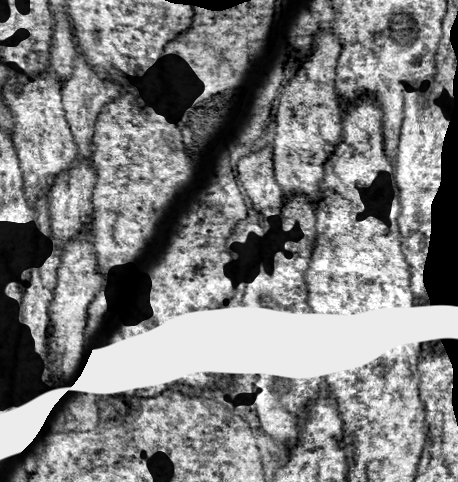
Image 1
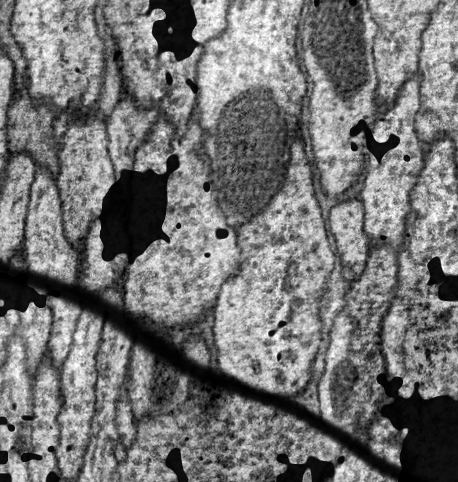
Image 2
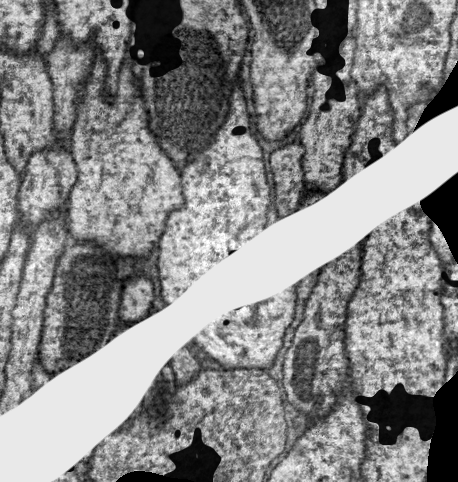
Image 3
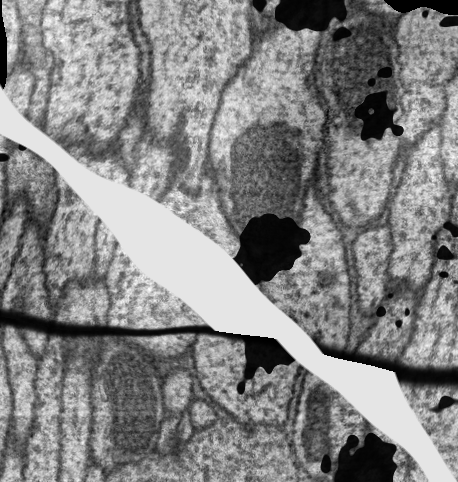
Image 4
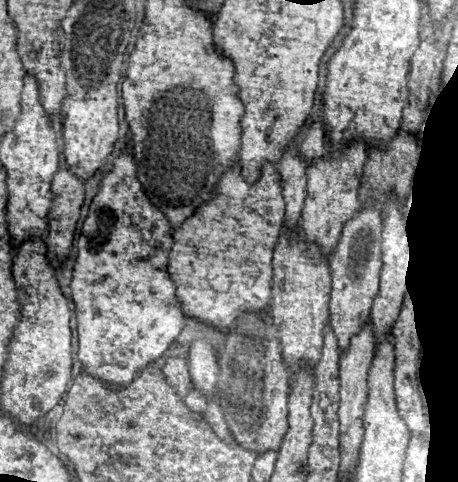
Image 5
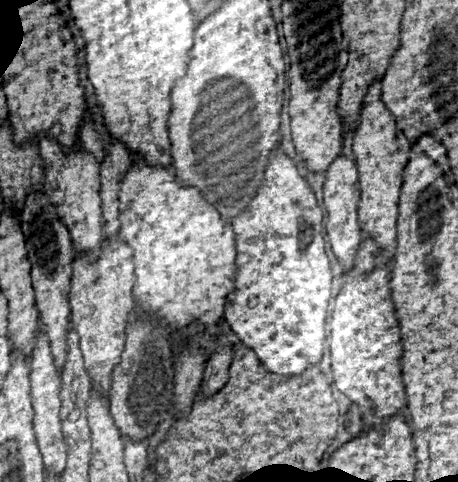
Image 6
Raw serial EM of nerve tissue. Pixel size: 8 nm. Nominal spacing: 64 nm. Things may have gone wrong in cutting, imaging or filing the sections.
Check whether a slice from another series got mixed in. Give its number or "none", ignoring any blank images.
none

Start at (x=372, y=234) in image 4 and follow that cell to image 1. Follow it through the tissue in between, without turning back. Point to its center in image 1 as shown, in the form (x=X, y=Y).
(x=256, y=170)

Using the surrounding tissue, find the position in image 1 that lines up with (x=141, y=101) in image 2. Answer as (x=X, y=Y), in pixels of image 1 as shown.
(x=99, y=84)

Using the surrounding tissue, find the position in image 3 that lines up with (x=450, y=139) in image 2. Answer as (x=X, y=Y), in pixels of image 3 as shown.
(x=386, y=81)

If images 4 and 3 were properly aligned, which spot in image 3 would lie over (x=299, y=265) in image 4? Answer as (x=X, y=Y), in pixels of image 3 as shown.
(x=222, y=177)

